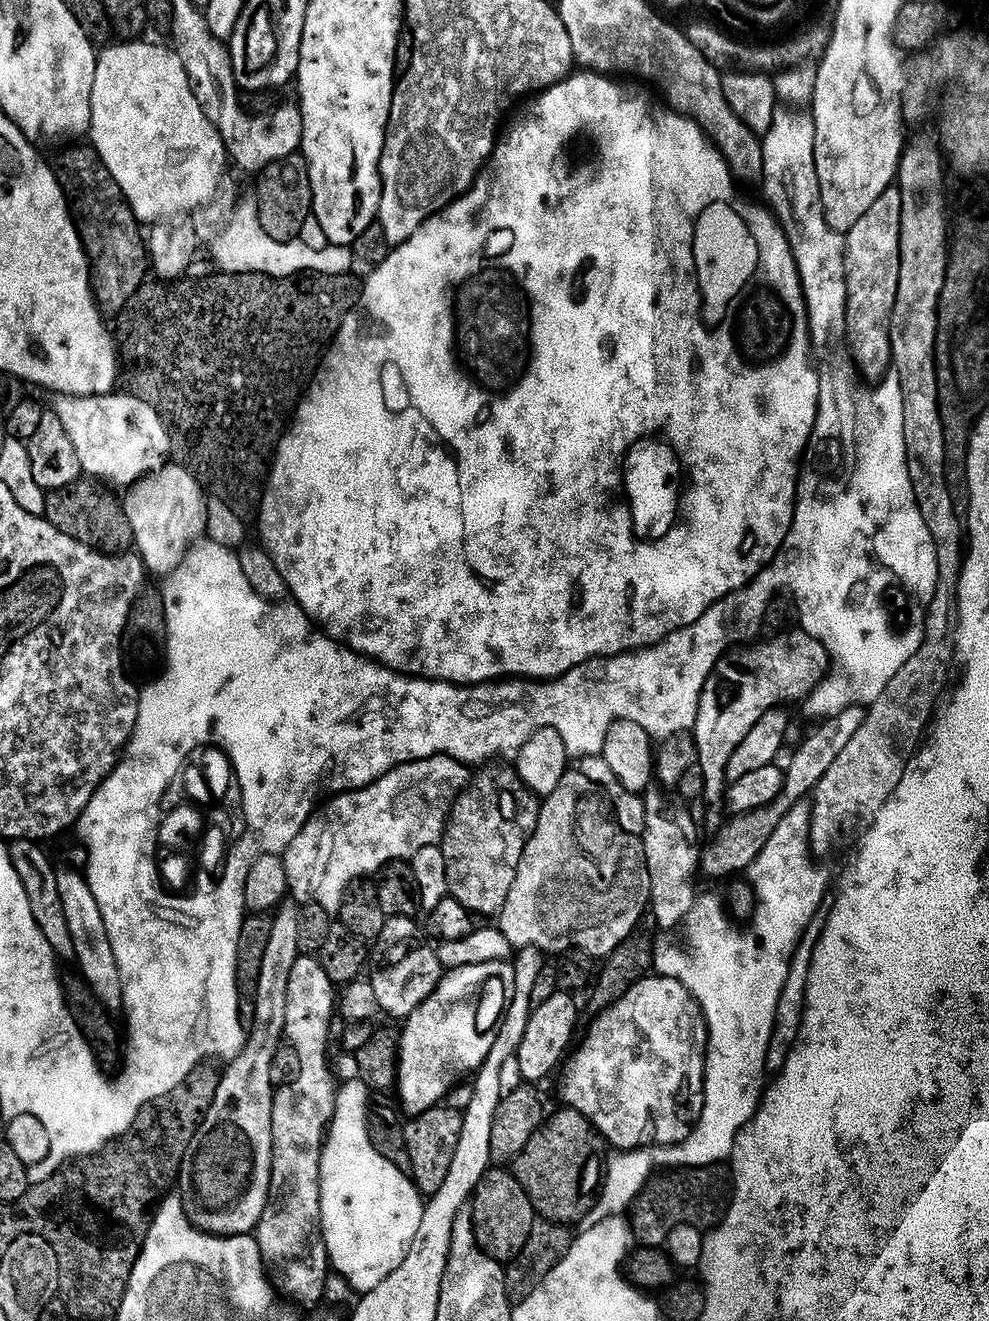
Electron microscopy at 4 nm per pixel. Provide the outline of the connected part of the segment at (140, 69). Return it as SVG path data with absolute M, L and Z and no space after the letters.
M124 43L128 44L116 44L105 52L101 51L96 61L90 144L133 208L136 205L136 184L152 184L152 170L164 170L164 162L202 162L202 150L225 147L220 132L210 122L203 103L196 97L184 56L156 44Z

